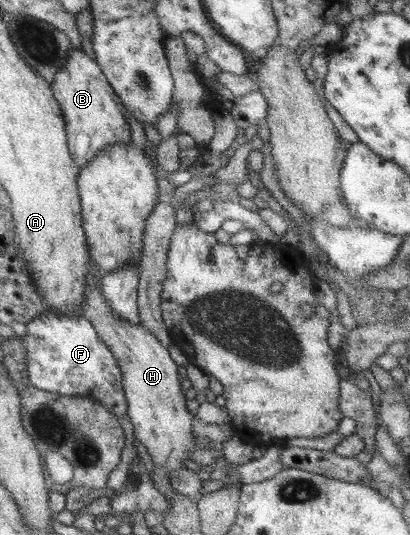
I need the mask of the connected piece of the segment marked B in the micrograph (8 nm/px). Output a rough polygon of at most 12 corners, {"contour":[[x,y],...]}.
{"contour":[[70,49],[50,86],[77,167],[131,143],[99,64]]}

